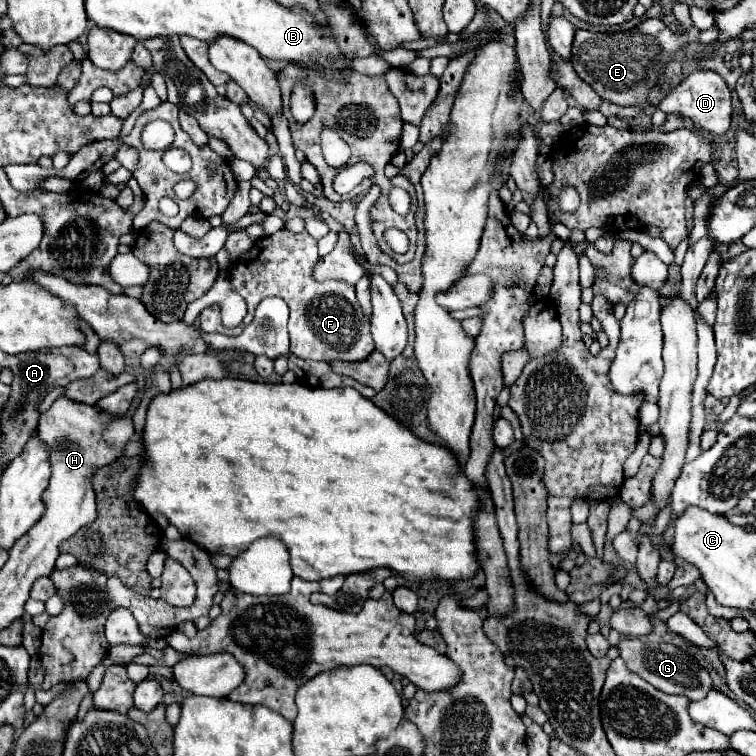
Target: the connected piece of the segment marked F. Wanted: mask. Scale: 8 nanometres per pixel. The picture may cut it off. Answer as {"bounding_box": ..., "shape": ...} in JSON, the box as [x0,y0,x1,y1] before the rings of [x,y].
{"bounding_box":[200,229,374,361],"shape":[[[280,229],[274,235],[258,239],[230,269],[228,277],[232,289],[246,299],[248,317],[244,317],[242,325],[236,329],[226,329],[220,323],[220,307],[212,305],[200,313],[200,329],[206,333],[224,333],[236,335],[242,333],[244,327],[252,321],[252,313],[256,305],[268,297],[278,295],[290,307],[290,353],[300,359],[316,359],[316,361],[362,361],[372,353],[374,341],[370,335],[370,321],[362,315],[362,309],[356,299],[356,289],[340,279],[316,281],[314,267],[318,263],[318,245],[316,239],[306,231],[292,233],[288,229]]]}

